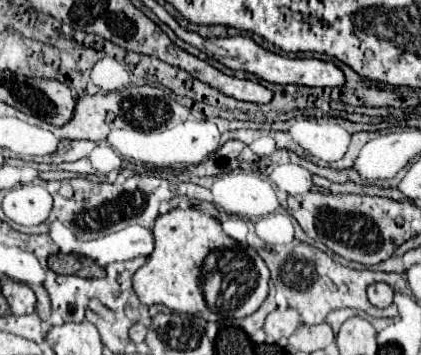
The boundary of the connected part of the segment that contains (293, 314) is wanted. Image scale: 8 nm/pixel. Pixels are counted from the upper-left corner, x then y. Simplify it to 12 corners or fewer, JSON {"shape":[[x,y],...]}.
{"shape":[[291,307],[267,317],[265,333],[287,339],[301,319]]}

